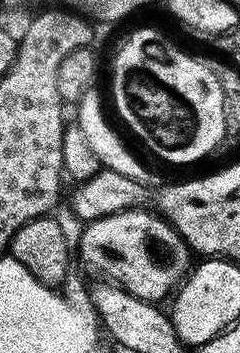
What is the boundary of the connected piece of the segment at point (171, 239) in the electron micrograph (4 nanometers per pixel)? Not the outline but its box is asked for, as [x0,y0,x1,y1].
[80,207,190,302]

